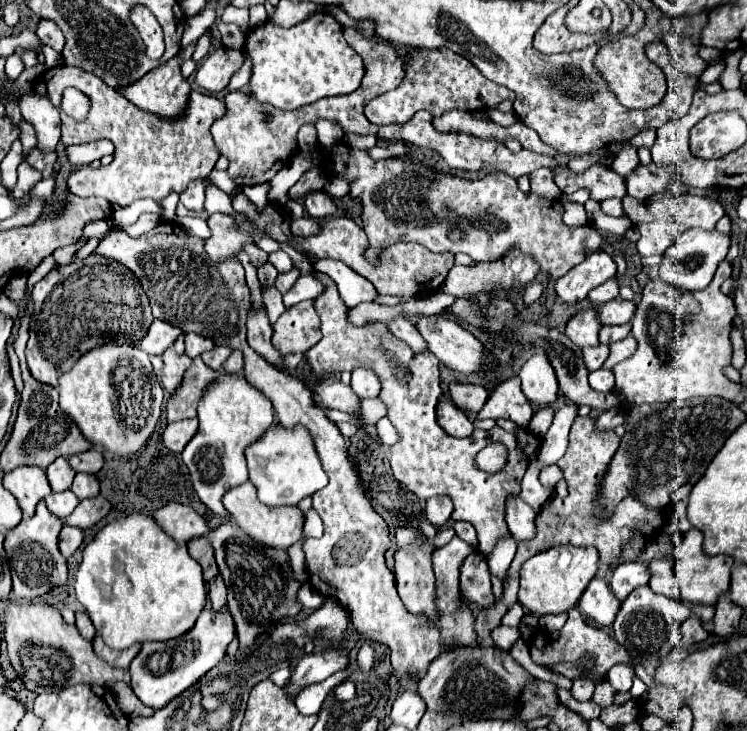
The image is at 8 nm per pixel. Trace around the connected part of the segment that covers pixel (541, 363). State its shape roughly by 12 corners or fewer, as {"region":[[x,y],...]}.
{"region":[[547,354],[521,368],[523,394],[531,404],[551,406],[559,384]]}

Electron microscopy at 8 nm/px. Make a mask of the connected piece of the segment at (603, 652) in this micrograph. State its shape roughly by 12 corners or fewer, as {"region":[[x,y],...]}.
{"region":[[577,610],[559,632],[541,632],[531,646],[535,664],[595,656],[593,682],[611,666],[631,664],[609,634]]}

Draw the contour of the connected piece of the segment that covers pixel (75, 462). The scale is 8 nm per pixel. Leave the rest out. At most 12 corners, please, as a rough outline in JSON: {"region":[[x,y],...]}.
{"region":[[99,450],[69,456],[75,472],[97,474],[103,466]]}

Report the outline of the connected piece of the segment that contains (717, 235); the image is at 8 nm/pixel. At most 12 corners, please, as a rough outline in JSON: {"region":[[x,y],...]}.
{"region":[[685,230],[663,254],[661,280],[703,290],[731,234]]}

